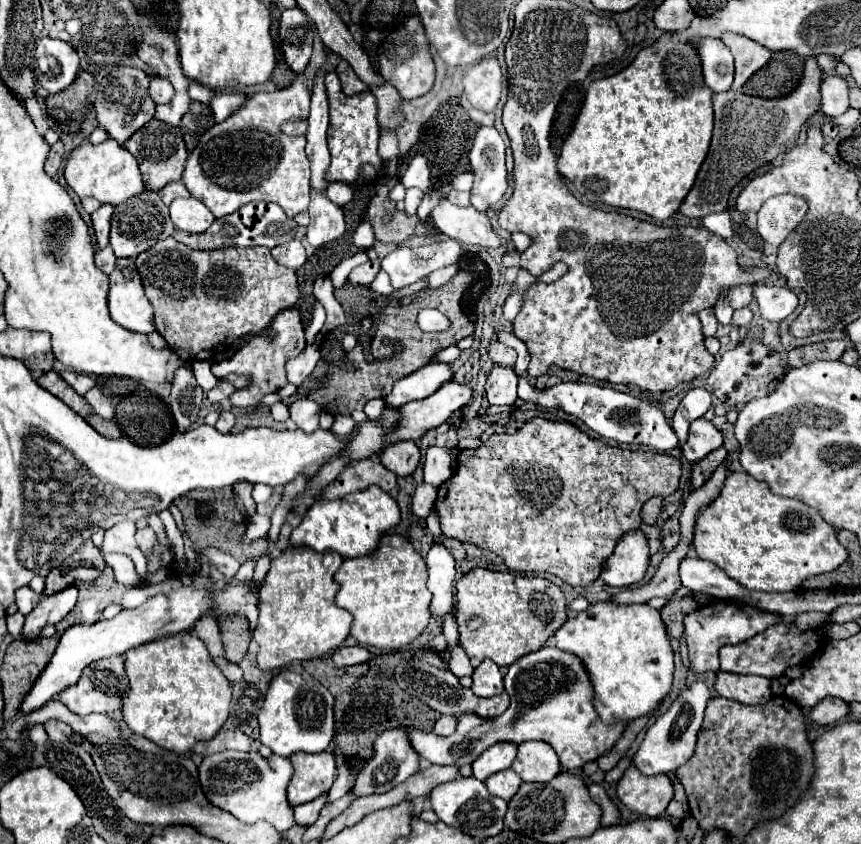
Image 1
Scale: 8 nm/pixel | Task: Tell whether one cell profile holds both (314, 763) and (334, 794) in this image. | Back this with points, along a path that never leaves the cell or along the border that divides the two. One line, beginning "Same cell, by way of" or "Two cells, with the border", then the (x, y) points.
Two cells, with the border (326, 795), (330, 791), (330, 788), (332, 787), (332, 784), (335, 782), (337, 776), (337, 762), (335, 761), (335, 756), (332, 749)

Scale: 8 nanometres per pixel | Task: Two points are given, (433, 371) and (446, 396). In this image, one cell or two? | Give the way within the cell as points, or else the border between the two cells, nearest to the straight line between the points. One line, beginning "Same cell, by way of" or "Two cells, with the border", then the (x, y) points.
Two cells, with the border (397, 408), (406, 402), (412, 402), (412, 400), (428, 398), (446, 382), (455, 380)

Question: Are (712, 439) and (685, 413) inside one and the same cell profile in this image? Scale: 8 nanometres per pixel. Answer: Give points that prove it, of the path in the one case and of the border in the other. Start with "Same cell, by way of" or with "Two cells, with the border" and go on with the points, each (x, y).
Two cells, with the border (680, 446), (684, 442), (686, 442), (686, 440), (688, 440), (690, 424), (694, 420), (703, 417)

